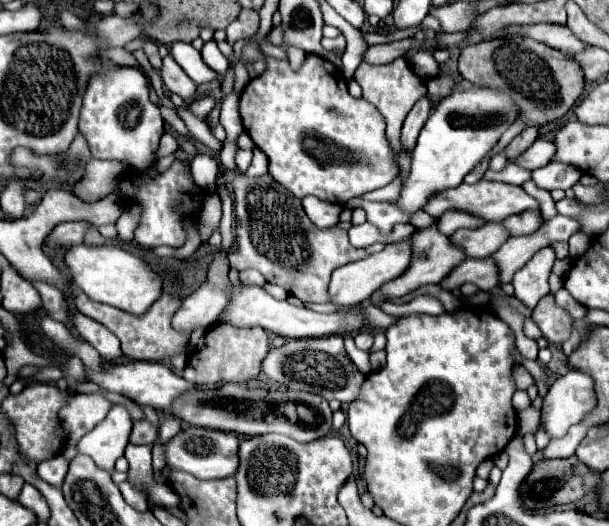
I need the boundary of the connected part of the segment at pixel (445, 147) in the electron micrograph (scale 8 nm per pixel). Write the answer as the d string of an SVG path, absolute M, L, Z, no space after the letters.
M471 88L451 94L431 112L423 126L411 154L411 168L403 180L399 198L395 202L363 202L361 198L353 198L347 206L361 206L367 212L367 222L377 226L383 234L389 234L395 224L409 224L411 214L423 210L427 198L459 186L465 174L469 174L483 160L483 156L497 144L501 134L517 116L519 108L515 108L515 102L505 92L493 88Z

